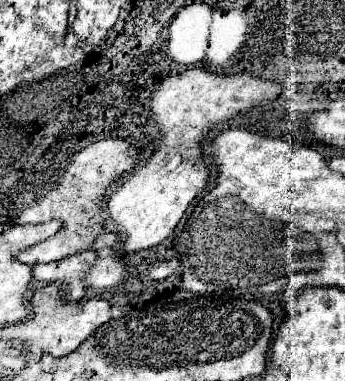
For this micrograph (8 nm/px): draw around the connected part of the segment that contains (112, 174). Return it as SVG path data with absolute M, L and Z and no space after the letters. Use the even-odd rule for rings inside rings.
M110 137L96 141L88 145L86 149L78 151L72 155L70 163L64 169L64 175L60 177L58 183L52 185L50 193L46 193L42 199L38 199L32 207L22 211L16 219L18 225L28 225L28 223L46 223L52 219L64 221L64 229L58 231L54 237L22 251L18 255L18 261L22 263L48 263L48 261L58 261L64 257L70 257L80 251L92 249L92 243L98 239L98 235L104 233L104 221L106 221L106 191L108 187L132 171L138 163L138 153L140 149L132 145L126 139L120 137ZM90 219L92 219L92 229L90 229Z

